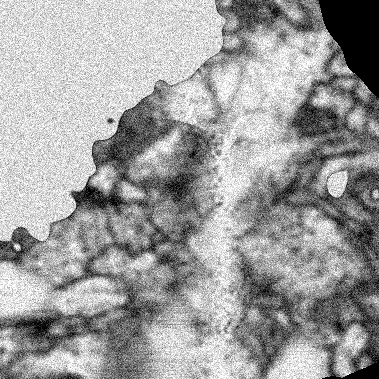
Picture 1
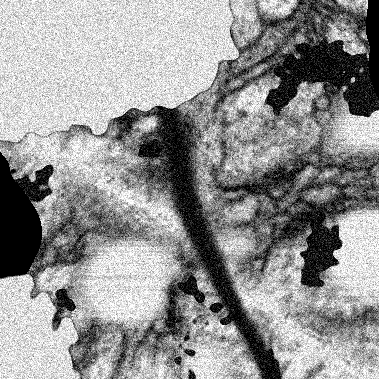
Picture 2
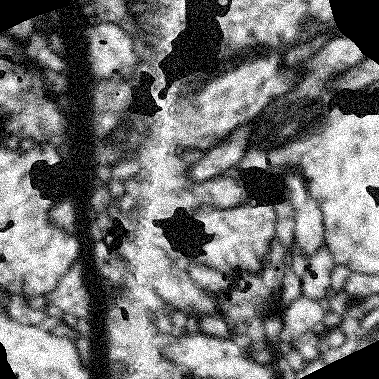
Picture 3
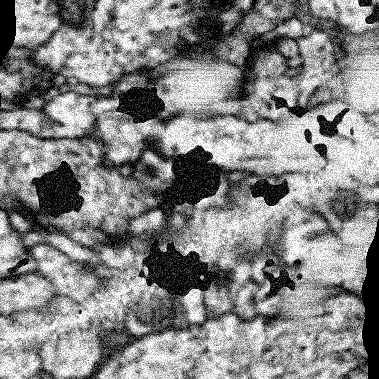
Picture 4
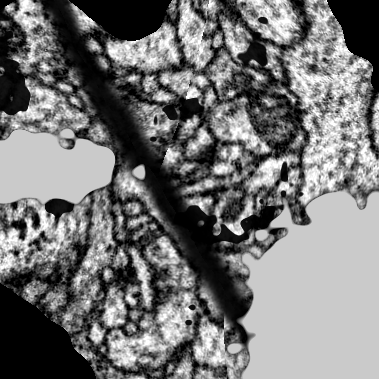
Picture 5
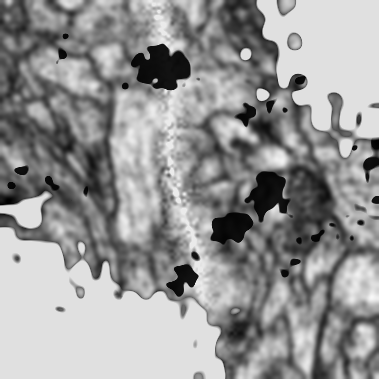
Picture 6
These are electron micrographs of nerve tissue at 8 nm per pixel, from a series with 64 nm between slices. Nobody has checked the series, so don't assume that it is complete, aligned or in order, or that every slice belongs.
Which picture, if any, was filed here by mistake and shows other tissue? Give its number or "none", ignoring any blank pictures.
3

